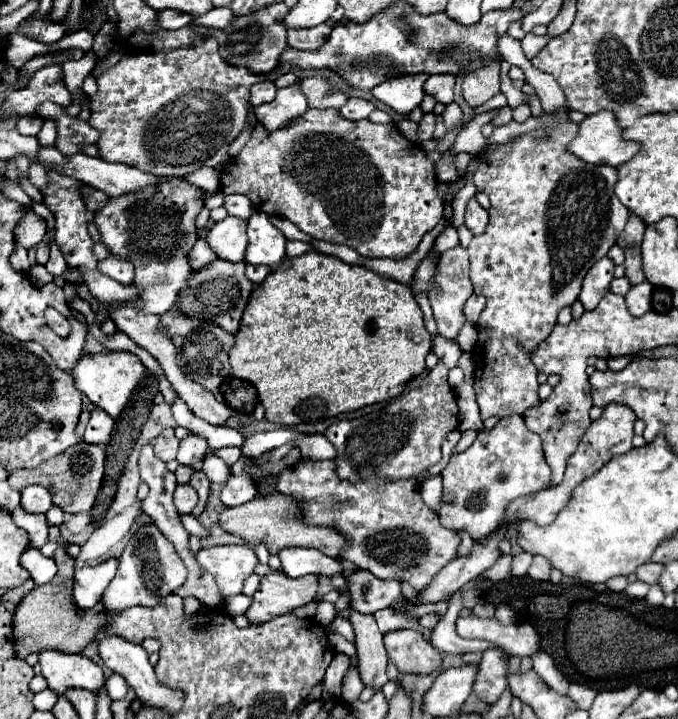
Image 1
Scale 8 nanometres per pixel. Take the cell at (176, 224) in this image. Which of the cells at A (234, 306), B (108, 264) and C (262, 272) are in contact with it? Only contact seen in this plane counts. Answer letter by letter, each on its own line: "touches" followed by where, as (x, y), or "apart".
A: touches (186, 288)
B: touches (129, 262)
C: apart

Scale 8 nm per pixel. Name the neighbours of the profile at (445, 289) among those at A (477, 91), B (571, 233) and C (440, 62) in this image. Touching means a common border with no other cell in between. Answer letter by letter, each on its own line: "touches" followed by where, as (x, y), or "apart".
A: apart
B: touches (469, 271)
C: apart

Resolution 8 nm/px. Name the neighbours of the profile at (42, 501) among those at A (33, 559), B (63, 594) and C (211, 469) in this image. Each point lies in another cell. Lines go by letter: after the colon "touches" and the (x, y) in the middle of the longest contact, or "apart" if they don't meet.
A: apart
B: apart
C: apart

